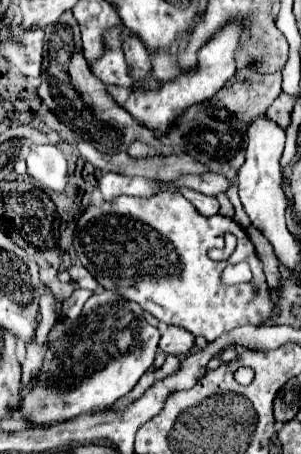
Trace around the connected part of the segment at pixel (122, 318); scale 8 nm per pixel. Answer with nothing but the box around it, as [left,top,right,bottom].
[18,289,160,427]

